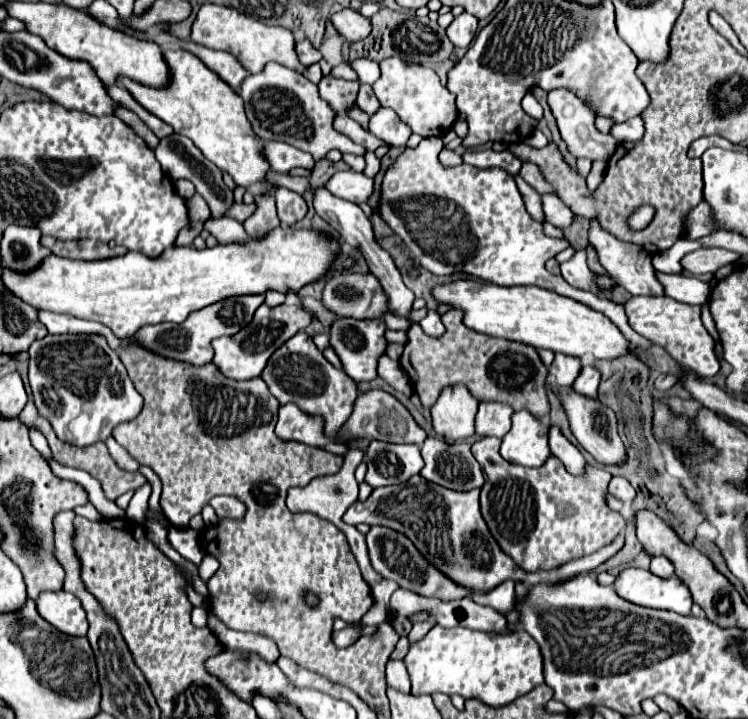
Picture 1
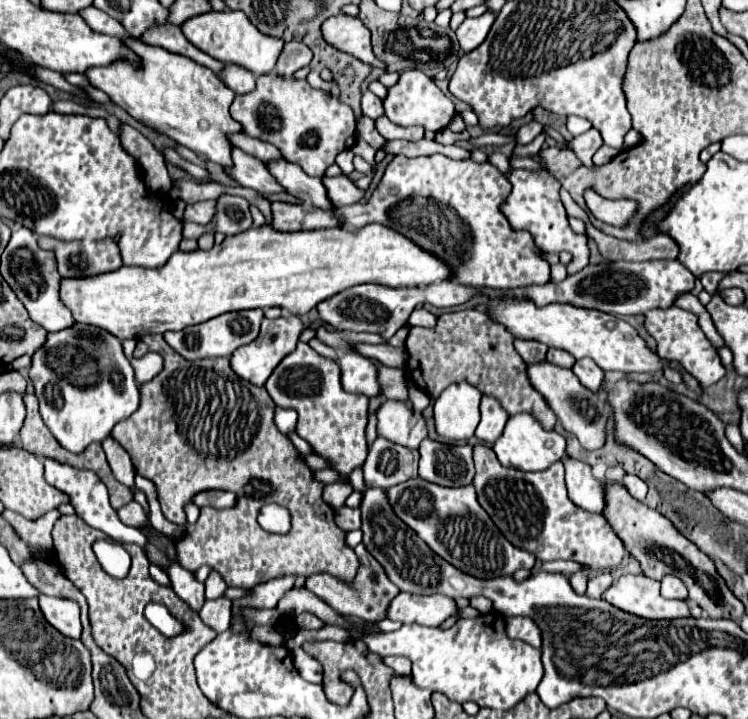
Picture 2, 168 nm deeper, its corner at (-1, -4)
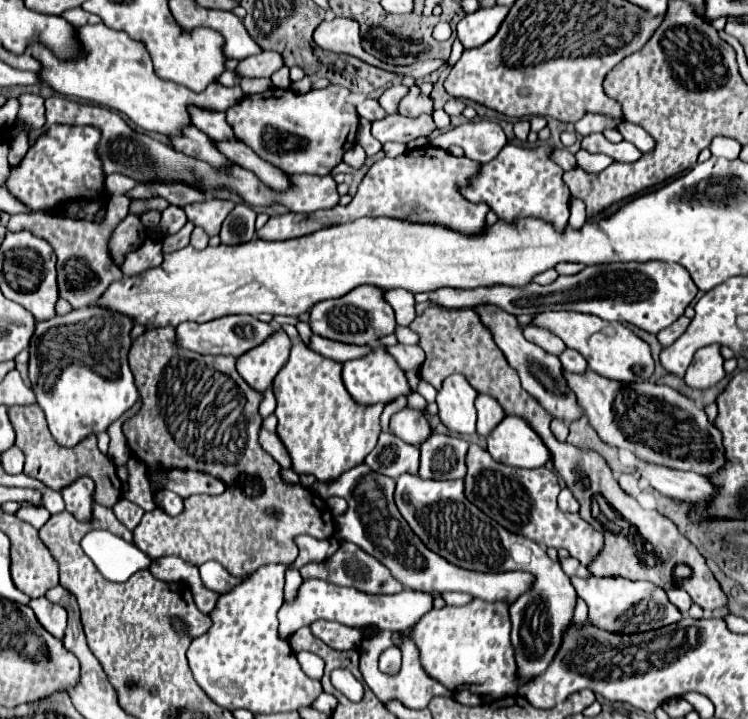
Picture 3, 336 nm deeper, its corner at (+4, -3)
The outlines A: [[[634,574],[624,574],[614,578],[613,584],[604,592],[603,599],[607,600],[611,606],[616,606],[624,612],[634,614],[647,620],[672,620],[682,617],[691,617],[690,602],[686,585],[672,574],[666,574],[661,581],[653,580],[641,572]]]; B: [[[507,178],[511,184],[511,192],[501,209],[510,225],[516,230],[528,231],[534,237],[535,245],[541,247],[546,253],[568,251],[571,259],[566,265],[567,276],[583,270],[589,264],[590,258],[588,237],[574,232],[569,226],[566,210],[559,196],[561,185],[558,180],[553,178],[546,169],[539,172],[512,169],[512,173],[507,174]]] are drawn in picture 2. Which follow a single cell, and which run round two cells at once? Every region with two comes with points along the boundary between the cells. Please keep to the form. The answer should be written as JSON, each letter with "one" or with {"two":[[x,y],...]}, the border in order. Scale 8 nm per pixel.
{"A":{"two":[[661,581],[660,594],[663,597],[685,598],[687,600]]},"B":"one"}

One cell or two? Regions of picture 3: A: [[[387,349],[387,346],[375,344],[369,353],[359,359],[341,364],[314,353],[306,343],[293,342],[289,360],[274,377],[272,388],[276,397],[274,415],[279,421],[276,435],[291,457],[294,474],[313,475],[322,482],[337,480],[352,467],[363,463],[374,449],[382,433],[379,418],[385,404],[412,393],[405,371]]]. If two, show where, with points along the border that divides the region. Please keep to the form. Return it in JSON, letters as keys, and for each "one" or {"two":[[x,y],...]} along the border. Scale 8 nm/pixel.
{"A":{"two":[[342,364],[341,380],[348,394],[356,402],[361,404],[384,404]]}}

